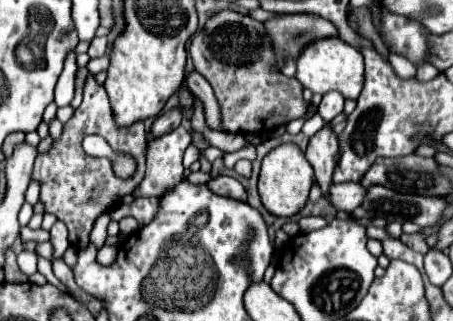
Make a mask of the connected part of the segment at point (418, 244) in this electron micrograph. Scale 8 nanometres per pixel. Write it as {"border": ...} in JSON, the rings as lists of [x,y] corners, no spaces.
{"border":[[[403,233],[399,239],[401,239],[407,247],[411,247],[413,251],[419,251],[419,253],[423,253],[423,255],[429,251],[429,245],[425,243],[425,235],[423,235],[423,233],[413,233],[413,235],[405,235],[405,233]]]}

